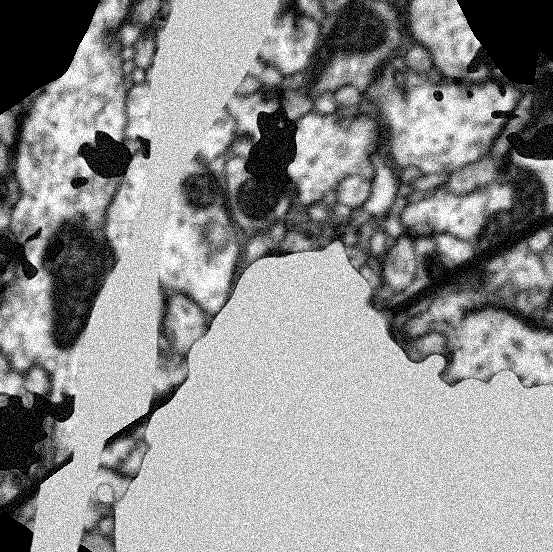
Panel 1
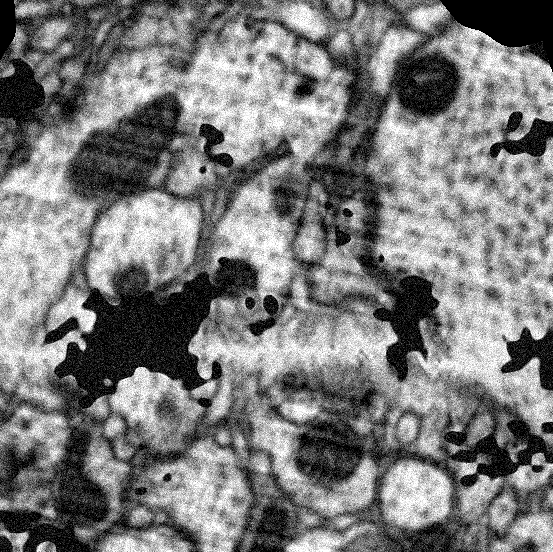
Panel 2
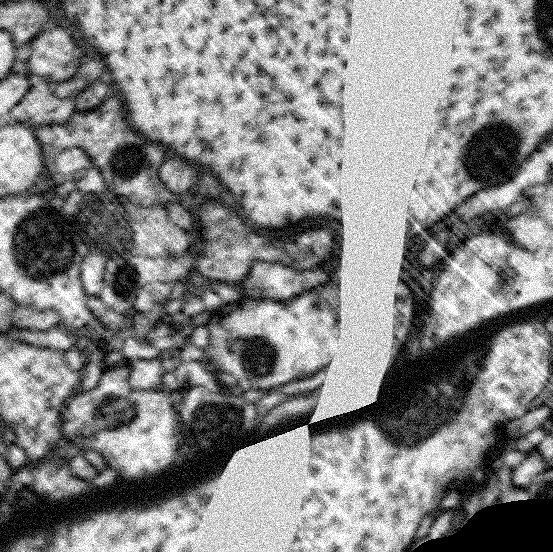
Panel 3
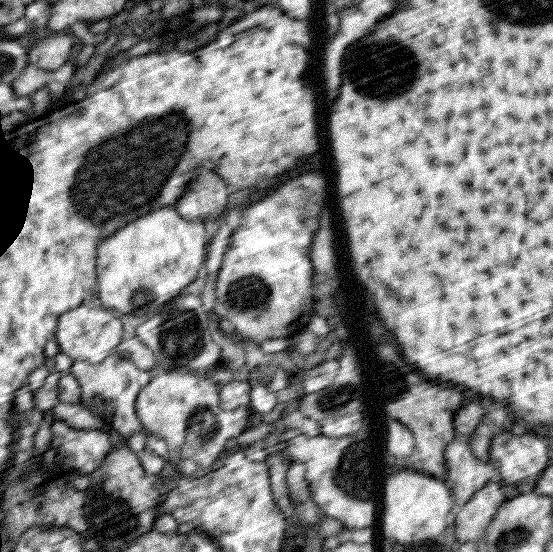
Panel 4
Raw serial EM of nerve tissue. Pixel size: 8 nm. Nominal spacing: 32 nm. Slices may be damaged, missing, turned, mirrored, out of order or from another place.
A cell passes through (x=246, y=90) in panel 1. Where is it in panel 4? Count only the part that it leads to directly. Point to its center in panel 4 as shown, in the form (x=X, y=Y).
(x=69, y=390)

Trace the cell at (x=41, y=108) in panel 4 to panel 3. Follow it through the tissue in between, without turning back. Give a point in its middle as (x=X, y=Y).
(x=511, y=459)

